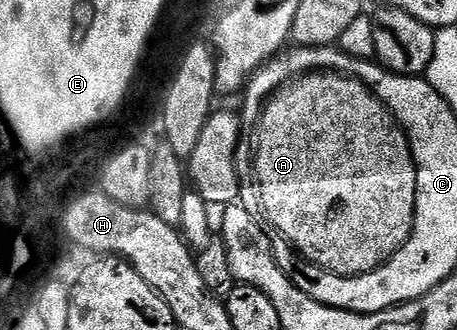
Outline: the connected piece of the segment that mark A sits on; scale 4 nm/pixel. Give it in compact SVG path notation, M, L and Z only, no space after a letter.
M313 72L305 76L300 76L294 82L288 83L282 90L276 92L269 100L263 109L263 115L260 117L257 125L257 135L254 137L254 168L256 174L256 182L258 184L259 202L261 205L262 215L267 215L266 223L270 227L276 225L279 226L283 232L287 233L287 236L291 237L291 240L295 242L295 248L297 250L303 249L306 253L306 257L309 262L313 262L317 266L321 266L327 272L332 272L335 276L360 276L366 272L372 272L377 270L384 264L390 256L392 256L404 242L409 238L409 234L413 230L413 218L415 217L415 199L417 198L417 170L415 169L415 159L411 153L411 147L407 141L407 135L404 134L402 128L399 127L394 116L392 116L389 109L383 105L379 99L375 96L374 92L370 88L363 85L360 80L353 79L352 76L338 76L335 72Z

